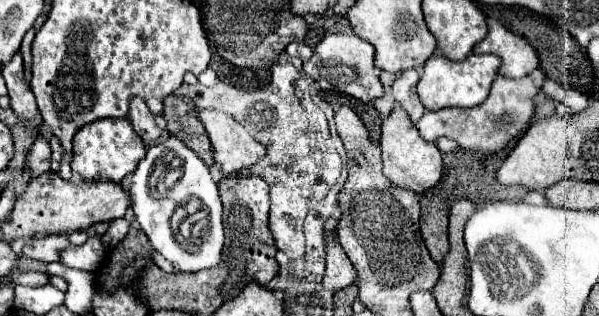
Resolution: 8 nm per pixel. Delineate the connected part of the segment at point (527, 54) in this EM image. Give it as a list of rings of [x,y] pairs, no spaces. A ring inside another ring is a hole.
[[[488,19],[488,37],[474,47],[474,53],[492,53],[502,59],[500,73],[504,77],[520,79],[538,69],[540,59],[524,37],[508,31],[500,21]]]

